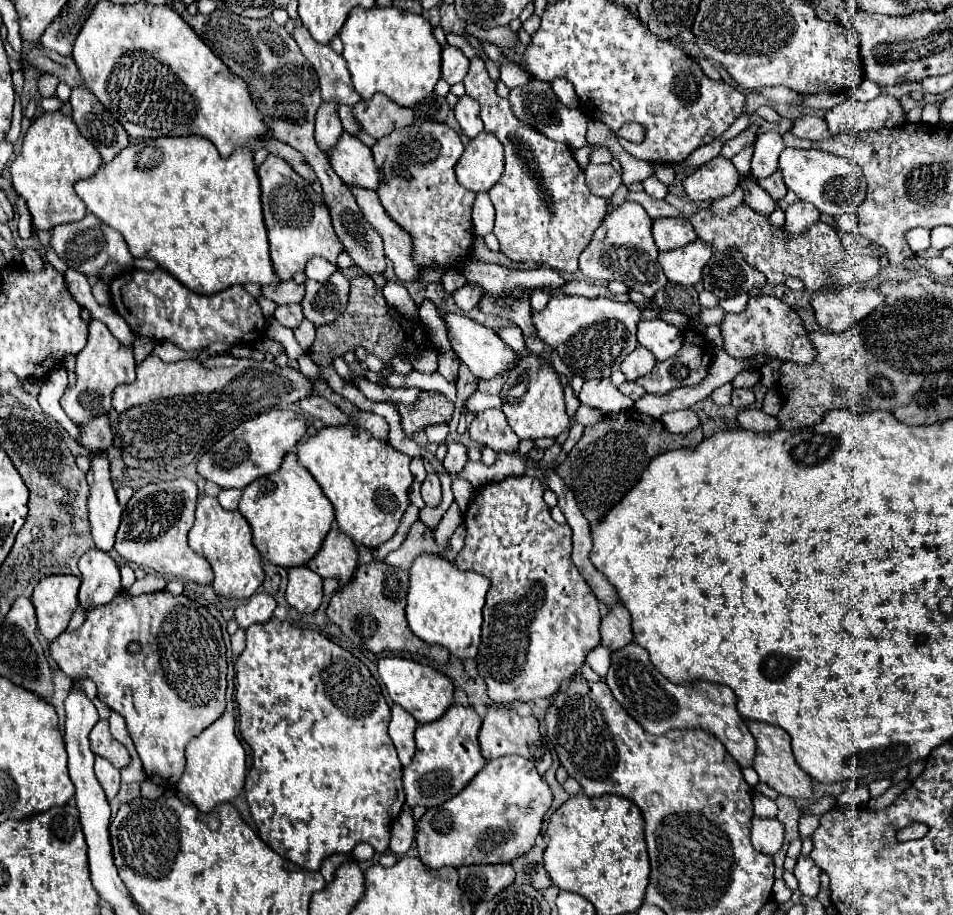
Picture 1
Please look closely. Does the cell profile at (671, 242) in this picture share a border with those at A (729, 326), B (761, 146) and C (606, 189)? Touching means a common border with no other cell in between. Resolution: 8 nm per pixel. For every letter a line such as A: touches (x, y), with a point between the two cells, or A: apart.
A: apart
B: apart
C: apart

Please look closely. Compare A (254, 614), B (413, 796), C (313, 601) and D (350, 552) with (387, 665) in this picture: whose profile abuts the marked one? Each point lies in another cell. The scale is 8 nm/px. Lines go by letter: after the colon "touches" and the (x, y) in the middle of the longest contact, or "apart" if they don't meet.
A: apart
B: touches (437, 718)
C: apart
D: apart

